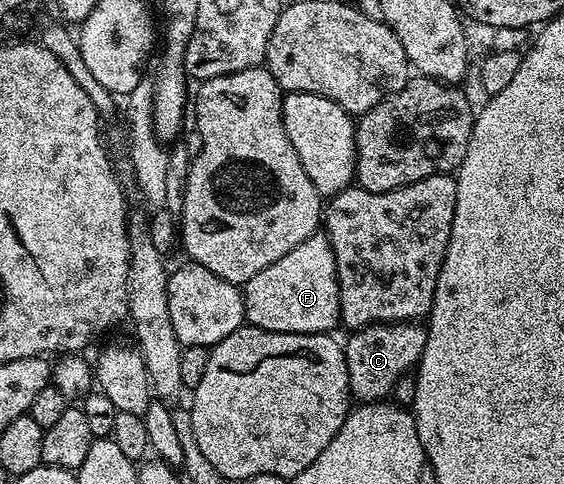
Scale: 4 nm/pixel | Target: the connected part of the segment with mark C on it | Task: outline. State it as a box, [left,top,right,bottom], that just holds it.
[344,321,426,402]

